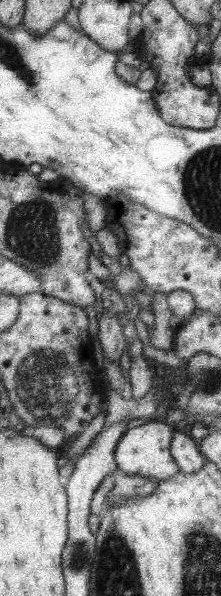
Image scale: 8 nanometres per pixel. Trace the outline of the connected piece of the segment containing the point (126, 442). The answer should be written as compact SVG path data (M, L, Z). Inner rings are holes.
M147 422L129 429L117 442L115 458L116 469L128 476L165 480L177 475L179 470L171 455L172 429L160 422Z

